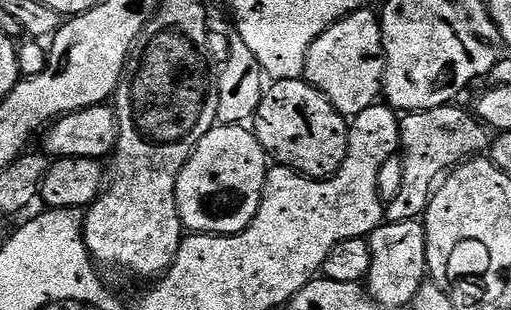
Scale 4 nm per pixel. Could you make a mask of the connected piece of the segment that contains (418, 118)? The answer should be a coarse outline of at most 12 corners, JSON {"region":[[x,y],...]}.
{"region":[[454,103],[401,118],[386,221],[419,220],[439,178],[487,148]]}

